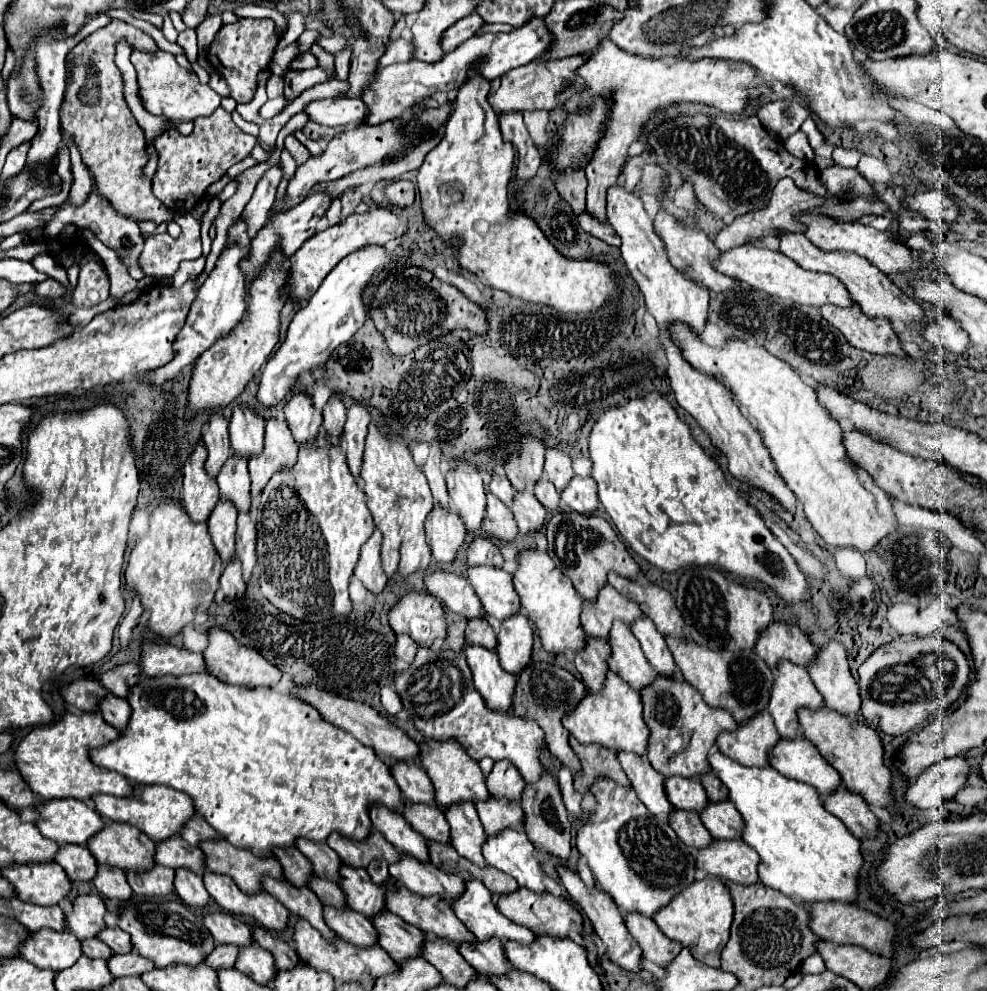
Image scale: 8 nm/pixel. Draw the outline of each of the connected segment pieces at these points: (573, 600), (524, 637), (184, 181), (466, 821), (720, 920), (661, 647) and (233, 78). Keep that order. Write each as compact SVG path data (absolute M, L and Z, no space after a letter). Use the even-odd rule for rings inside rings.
M533 548L521 550L517 556L517 570L513 572L513 584L521 598L521 606L525 608L527 616L535 622L543 648L547 652L575 654L585 646L585 630L579 622L583 600L579 598L571 580L557 570L547 552L539 552Z
M521 610L501 622L501 628L497 632L497 654L501 666L509 674L517 676L521 668L525 668L531 658L531 646L533 630L529 626L529 618Z
M221 106L211 116L195 120L195 130L189 136L183 136L177 128L171 128L154 141L159 159L152 179L153 193L171 212L187 214L205 196L213 182L221 180L233 164L251 154L255 144L257 138L235 126L231 113Z
M453 804L453 808L445 808L445 818L449 820L449 826L451 826L451 846L473 864L485 866L481 846L487 834L483 832L475 806Z
M703 878L689 884L689 888L683 888L669 904L667 908L661 908L661 912L653 914L653 920L659 920L661 932L681 942L685 948L691 950L691 954L713 968L721 966L721 950L729 940L729 928L733 922L733 900L729 894L727 884L721 878Z
M641 616L631 624L631 632L635 634L635 638L639 640L649 664L663 676L673 676L677 672L675 668L675 660L663 640L663 636L657 632L655 624L647 618Z
M239 18L235 24L227 24L217 32L211 44L211 50L209 50L211 54L209 60L211 60L211 66L227 80L231 88L231 96L237 102L253 100L257 86L259 86L259 74L271 68L273 54L281 38L283 38L283 32L277 30L271 18L261 18L261 20Z

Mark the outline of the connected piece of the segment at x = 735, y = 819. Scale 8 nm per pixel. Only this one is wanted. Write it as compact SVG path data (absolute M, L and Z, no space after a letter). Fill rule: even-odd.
M709 802L699 816L713 838L741 838L743 820L741 814L735 810L733 802Z

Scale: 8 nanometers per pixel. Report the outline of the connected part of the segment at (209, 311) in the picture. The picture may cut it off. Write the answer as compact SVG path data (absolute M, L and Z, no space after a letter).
M237 218L235 224L227 232L227 242L225 242L225 248L223 248L219 260L215 262L215 268L207 274L207 280L197 290L197 298L191 304L185 328L179 332L179 336L175 340L175 358L169 364L147 374L151 384L163 384L165 380L173 378L177 372L181 372L181 368L189 366L207 348L211 348L217 342L217 338L229 334L231 328L241 320L241 316L245 314L247 278L241 272L239 264L245 258L249 258L249 252L251 252L251 238L247 234L247 224L243 218Z

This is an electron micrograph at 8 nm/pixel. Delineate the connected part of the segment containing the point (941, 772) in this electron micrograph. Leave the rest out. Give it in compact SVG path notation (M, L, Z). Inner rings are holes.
M963 756L947 758L923 772L905 792L905 802L919 810L937 808L951 800L967 782L969 764Z

